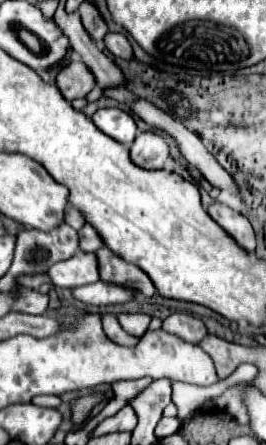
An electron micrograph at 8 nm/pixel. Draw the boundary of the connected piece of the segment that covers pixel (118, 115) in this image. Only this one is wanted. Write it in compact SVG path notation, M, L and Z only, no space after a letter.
M98 109L92 117L94 125L106 133L108 137L120 141L122 145L132 145L136 139L136 123L132 119L130 113L122 111L122 109Z

